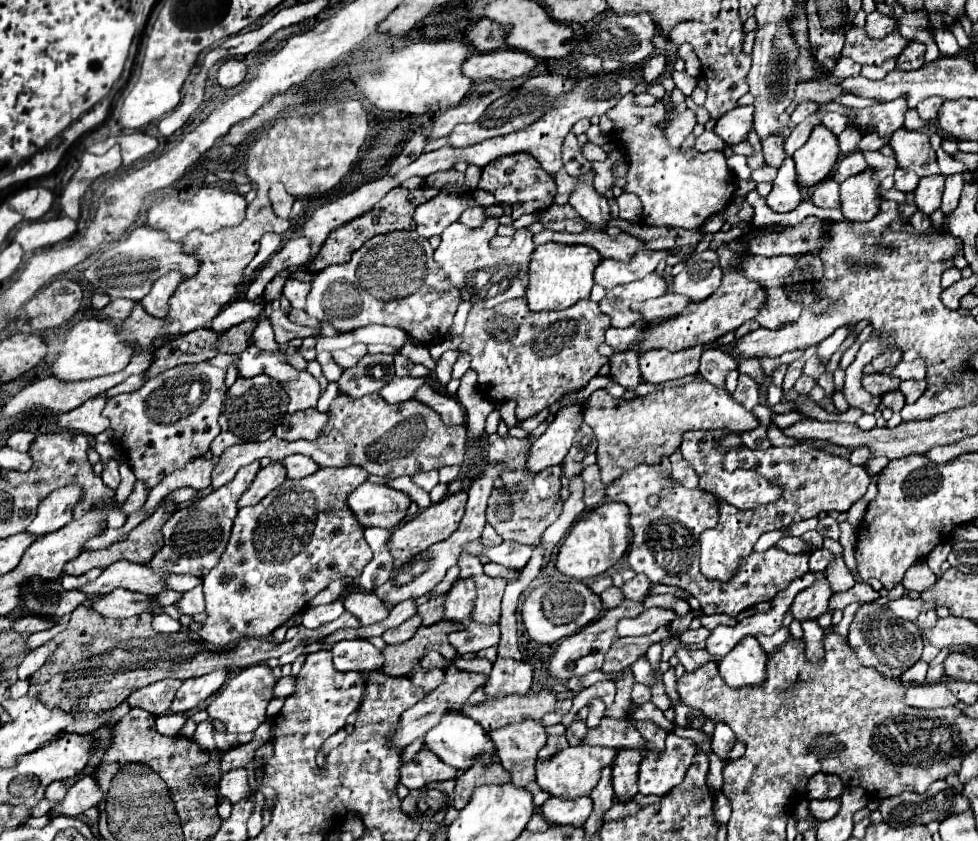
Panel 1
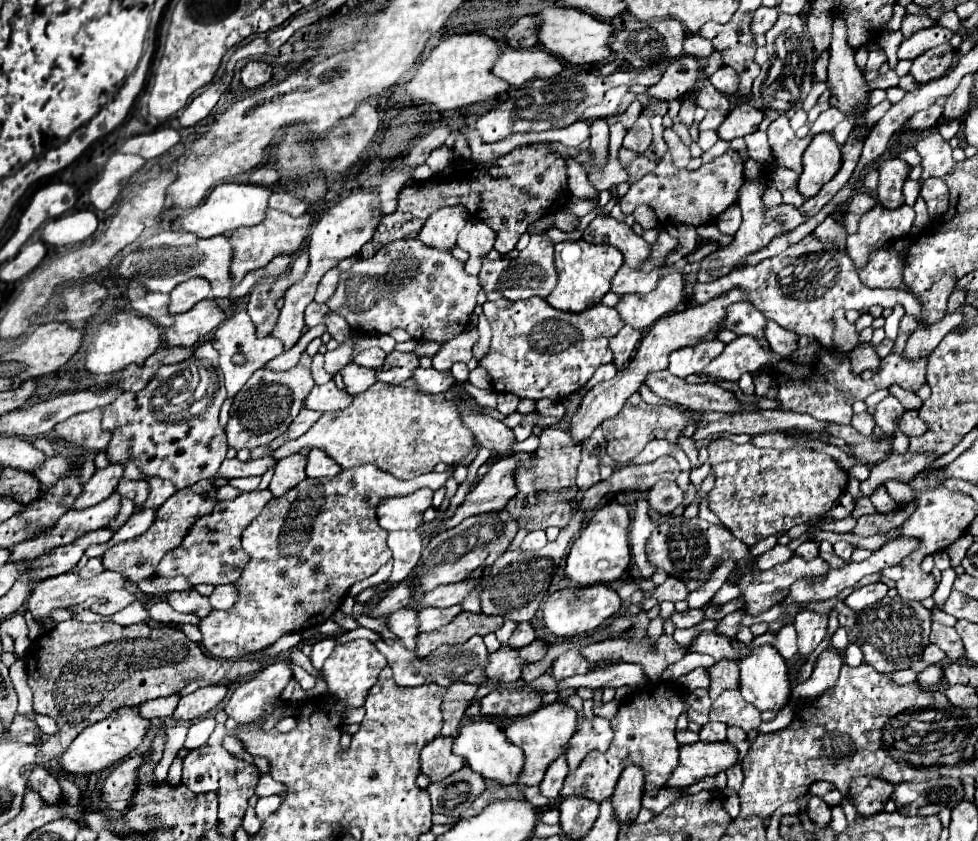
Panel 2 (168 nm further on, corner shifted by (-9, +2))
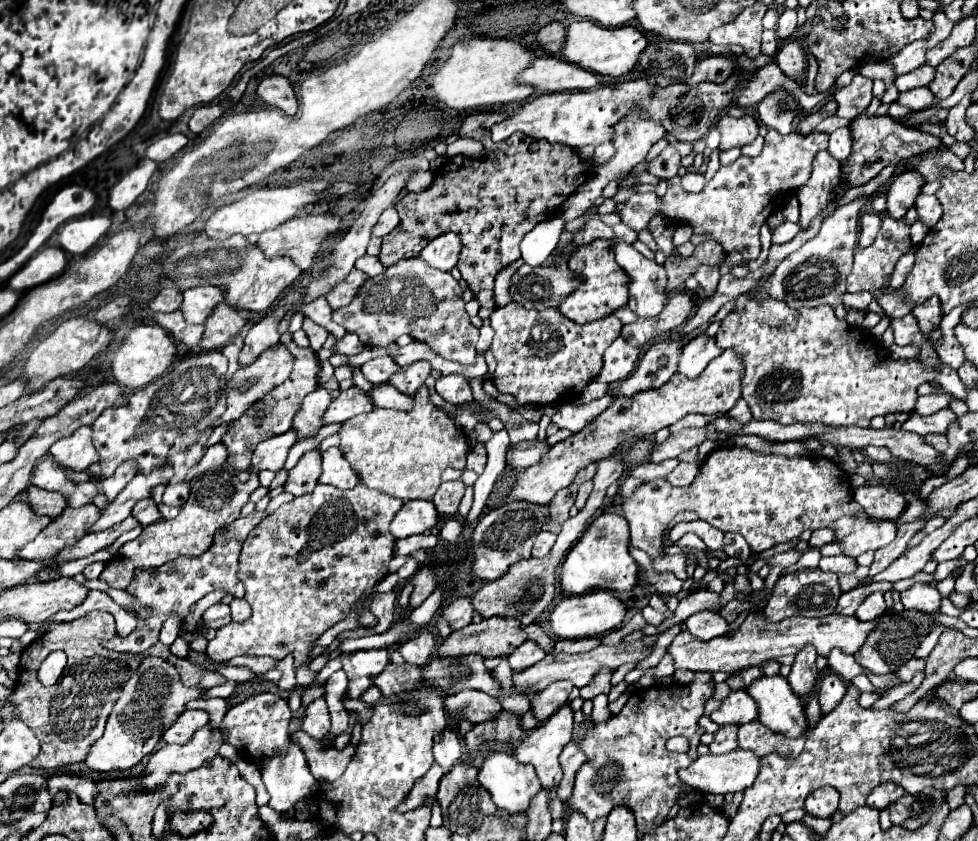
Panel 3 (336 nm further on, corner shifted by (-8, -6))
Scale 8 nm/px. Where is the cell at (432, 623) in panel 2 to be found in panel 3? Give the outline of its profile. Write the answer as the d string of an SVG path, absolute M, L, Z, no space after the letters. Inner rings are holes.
M468 596L450 602L450 606L446 606L444 610L444 618L450 622L454 630L468 626L472 622L472 616L474 616L474 606Z

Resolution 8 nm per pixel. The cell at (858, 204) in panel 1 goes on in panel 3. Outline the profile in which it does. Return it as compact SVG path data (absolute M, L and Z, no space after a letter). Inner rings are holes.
M906 170L902 174L898 174L890 188L888 188L888 216L900 220L906 216L906 212L914 206L918 194L920 194L920 188L924 186L924 178L922 174L918 174L916 170Z

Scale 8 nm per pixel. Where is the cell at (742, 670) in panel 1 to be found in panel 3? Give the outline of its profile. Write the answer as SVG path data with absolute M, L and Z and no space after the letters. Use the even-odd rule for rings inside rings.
M762 676L748 688L748 694L760 704L760 722L776 734L800 738L808 730L804 702L792 692L786 678Z

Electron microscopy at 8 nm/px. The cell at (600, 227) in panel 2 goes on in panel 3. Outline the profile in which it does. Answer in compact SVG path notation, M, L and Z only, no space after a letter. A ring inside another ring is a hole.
M616 242L616 262L626 270L630 278L630 302L628 308L638 318L654 318L666 304L666 270L654 260L644 258L636 248Z

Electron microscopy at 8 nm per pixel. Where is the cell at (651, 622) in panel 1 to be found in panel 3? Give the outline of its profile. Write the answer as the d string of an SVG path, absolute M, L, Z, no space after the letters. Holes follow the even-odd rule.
M698 612L686 620L688 632L700 640L712 640L718 636L732 636L728 622L718 612Z

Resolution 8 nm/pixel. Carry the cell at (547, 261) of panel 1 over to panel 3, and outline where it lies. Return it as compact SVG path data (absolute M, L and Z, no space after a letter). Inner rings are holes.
M596 240L588 246L578 248L570 256L568 268L572 272L584 276L584 284L572 296L568 296L558 308L564 316L574 320L576 324L586 324L586 322L592 322L592 320L606 318L606 316L614 314L618 308L628 304L628 282L630 280L628 280L626 272L614 260L614 250L612 250L610 240Z

